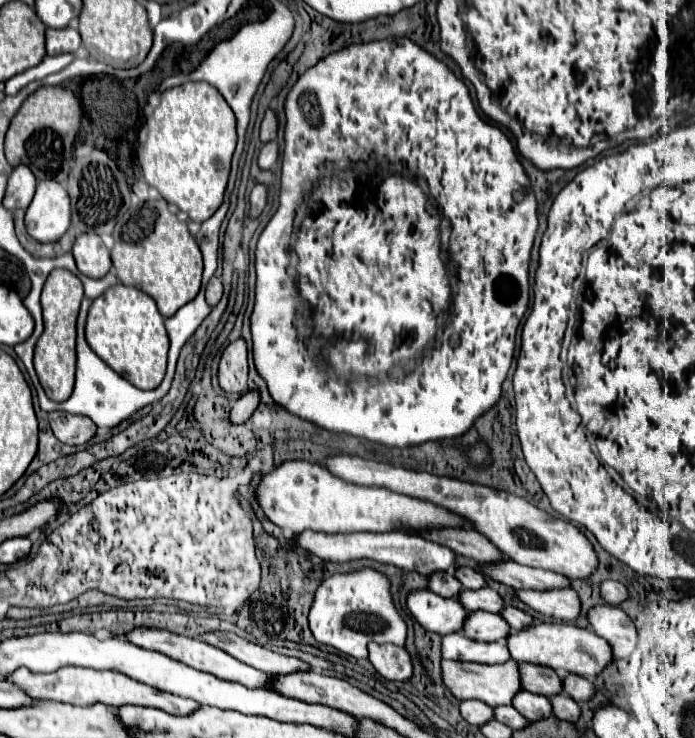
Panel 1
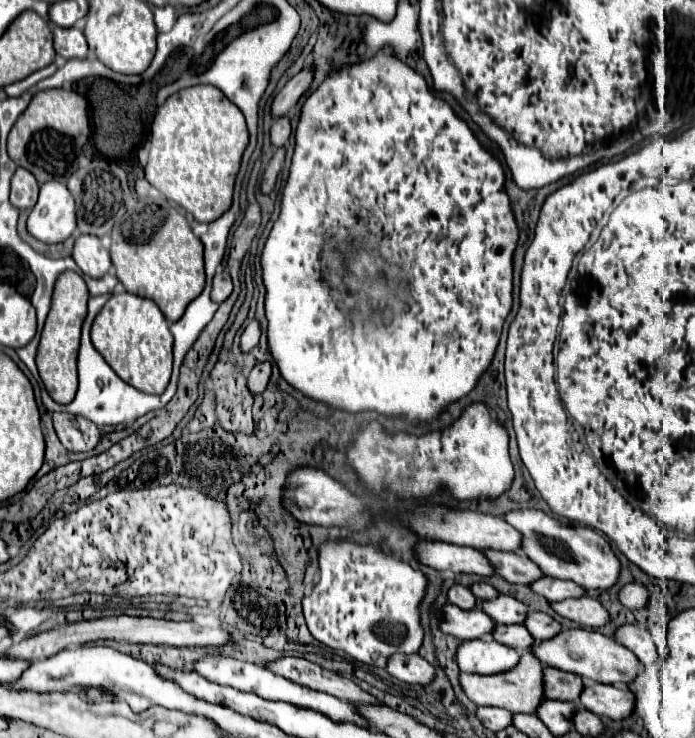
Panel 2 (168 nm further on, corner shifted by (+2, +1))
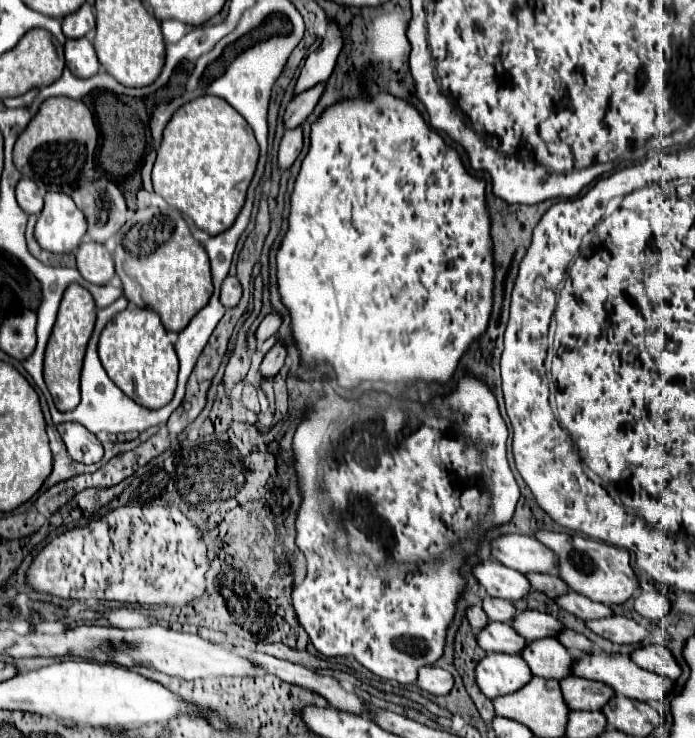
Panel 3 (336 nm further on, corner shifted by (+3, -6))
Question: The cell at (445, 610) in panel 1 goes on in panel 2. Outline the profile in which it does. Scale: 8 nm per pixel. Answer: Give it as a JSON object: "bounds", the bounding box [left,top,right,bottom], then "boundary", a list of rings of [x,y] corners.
{"bounds":[440,603,496,640],"boundary":[[[479,603],[472,610],[458,610],[458,606],[448,604],[440,622],[440,630],[456,636],[460,640],[478,640],[490,636],[496,628],[496,622],[486,614]]]}

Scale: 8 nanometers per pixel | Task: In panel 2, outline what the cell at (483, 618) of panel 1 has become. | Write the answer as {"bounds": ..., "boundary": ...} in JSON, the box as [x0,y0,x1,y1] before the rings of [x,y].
{"bounds":[494,626,534,650],"boundary":[[[496,626],[494,630],[494,640],[512,646],[516,650],[532,650],[534,646],[534,638],[528,634],[528,630],[524,626]]]}

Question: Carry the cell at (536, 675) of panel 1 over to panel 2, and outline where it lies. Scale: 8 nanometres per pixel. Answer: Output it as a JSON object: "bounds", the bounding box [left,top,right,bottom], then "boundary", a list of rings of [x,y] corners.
{"bounds":[544,668,584,702],"boundary":[[[544,668],[544,688],[546,698],[550,700],[570,700],[576,702],[580,698],[580,690],[584,688],[584,682],[578,674],[562,672],[558,668]]]}

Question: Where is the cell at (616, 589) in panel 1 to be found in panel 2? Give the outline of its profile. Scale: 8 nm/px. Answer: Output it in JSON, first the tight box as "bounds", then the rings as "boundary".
{"bounds":[620,582,650,610],"boundary":[[[632,582],[632,584],[626,584],[622,590],[620,590],[620,602],[630,608],[630,610],[638,610],[638,608],[644,608],[650,600],[650,592],[638,584],[638,582]]]}

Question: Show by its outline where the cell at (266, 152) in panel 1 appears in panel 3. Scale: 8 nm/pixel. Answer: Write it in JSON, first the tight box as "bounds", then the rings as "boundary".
{"bounds":[283,83,323,129],"boundary":[[[323,83],[317,85],[315,89],[309,89],[307,93],[301,93],[297,95],[285,109],[285,115],[283,115],[283,125],[285,129],[295,129],[303,123],[303,119],[313,111],[313,107],[317,105],[319,97],[321,97],[321,91],[323,91]]]}

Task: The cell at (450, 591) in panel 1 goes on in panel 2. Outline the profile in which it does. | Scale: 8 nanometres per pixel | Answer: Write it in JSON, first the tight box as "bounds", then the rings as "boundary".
{"bounds":[448,584,476,610],"boundary":[[[460,584],[450,588],[448,598],[450,598],[450,604],[456,604],[462,610],[472,610],[476,606],[476,596],[472,594],[472,590],[466,586],[460,586]]]}

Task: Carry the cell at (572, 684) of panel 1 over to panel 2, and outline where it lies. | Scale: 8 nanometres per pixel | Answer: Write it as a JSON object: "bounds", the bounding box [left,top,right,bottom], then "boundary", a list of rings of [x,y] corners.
{"bounds":[580,680,636,720],"boundary":[[[584,680],[580,704],[586,710],[612,720],[624,720],[636,710],[636,698],[628,688],[616,688],[612,684],[600,684],[594,680]]]}

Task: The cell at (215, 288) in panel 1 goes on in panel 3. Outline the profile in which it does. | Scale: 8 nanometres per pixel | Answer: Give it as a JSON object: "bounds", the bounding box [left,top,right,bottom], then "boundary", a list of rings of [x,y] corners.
{"bounds":[219,277,241,307],"boundary":[[[227,277],[223,283],[221,283],[221,295],[219,295],[219,301],[223,307],[235,307],[239,303],[239,297],[241,297],[241,285],[237,281],[237,277]]]}

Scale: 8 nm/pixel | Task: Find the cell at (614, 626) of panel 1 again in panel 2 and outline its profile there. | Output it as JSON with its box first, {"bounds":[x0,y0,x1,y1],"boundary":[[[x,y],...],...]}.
{"bounds":[616,624,660,664],"boundary":[[[626,624],[626,626],[618,628],[616,642],[624,644],[626,648],[630,648],[644,664],[656,664],[656,662],[660,662],[658,646],[654,644],[650,632],[644,630],[644,628],[640,628],[640,626]]]}

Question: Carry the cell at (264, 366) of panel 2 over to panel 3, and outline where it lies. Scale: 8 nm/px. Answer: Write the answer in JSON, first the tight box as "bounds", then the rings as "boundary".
{"bounds":[259,343,287,379],"boundary":[[[275,343],[275,347],[265,355],[265,359],[263,359],[261,367],[259,367],[261,377],[263,377],[263,379],[273,379],[273,377],[279,373],[279,369],[283,367],[285,357],[287,357],[285,347],[283,347],[281,343]]]}

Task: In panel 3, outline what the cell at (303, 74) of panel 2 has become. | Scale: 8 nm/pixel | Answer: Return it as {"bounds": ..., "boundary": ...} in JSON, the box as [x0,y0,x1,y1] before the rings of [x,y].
{"bounds":[293,23,343,95],"boundary":[[[329,23],[327,35],[323,37],[323,43],[307,57],[307,61],[299,73],[299,79],[297,79],[295,91],[293,91],[295,95],[329,79],[329,75],[335,67],[337,55],[341,51],[341,45],[343,45],[343,39],[341,39],[339,29],[333,23]]]}

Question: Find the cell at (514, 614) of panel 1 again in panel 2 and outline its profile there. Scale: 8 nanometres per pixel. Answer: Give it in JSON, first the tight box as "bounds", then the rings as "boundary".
{"bounds":[524,612,562,640],"boundary":[[[530,612],[526,616],[524,626],[528,628],[528,632],[536,638],[536,640],[550,640],[556,634],[562,632],[562,626],[548,614],[544,612]]]}

